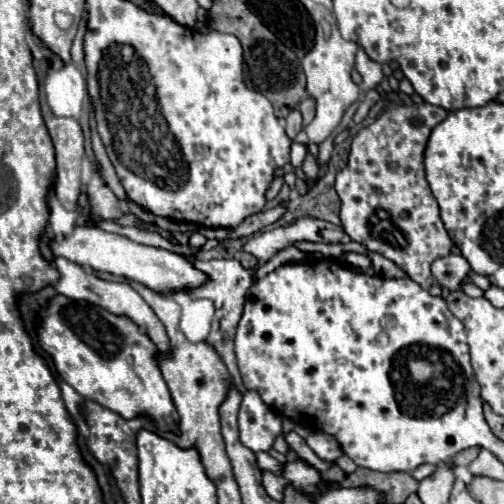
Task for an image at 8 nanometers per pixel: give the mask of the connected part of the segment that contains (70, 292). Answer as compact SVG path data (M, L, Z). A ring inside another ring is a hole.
M56 258L54 264L56 264L58 272L60 272L60 280L54 284L58 294L64 294L64 296L68 296L72 300L86 300L86 302L96 304L96 306L100 306L100 308L116 314L116 316L126 316L136 326L146 330L146 336L158 346L160 352L168 352L168 336L164 332L164 326L160 324L160 320L156 320L156 314L152 312L152 308L142 300L142 296L130 284L102 280L96 274L86 274L76 262L72 262L68 258Z

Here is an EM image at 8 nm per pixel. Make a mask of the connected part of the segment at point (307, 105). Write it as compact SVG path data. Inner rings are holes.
M308 98L308 100L302 102L298 108L300 108L302 116L304 116L304 126L308 126L308 124L312 122L312 118L314 118L314 112L316 112L316 104L314 104L314 100Z

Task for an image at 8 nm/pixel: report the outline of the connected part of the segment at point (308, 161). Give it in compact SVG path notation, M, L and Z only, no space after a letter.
M308 152L306 154L306 158L304 158L304 162L302 162L302 170L304 170L304 174L316 184L316 176L318 176L318 162L314 160L314 156Z

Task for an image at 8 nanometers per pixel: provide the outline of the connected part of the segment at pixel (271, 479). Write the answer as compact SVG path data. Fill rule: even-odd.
M268 470L262 472L262 486L264 486L264 490L266 490L274 500L282 500L284 482L282 482L274 472L268 472Z

